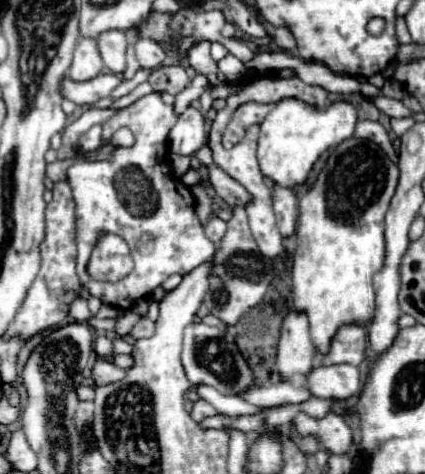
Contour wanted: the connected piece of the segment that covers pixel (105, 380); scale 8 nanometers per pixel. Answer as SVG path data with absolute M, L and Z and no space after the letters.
M99 359L99 361L95 361L95 365L93 365L91 379L93 379L97 385L109 385L109 383L115 383L117 379L123 379L123 377L125 377L125 369L115 367L111 361Z

